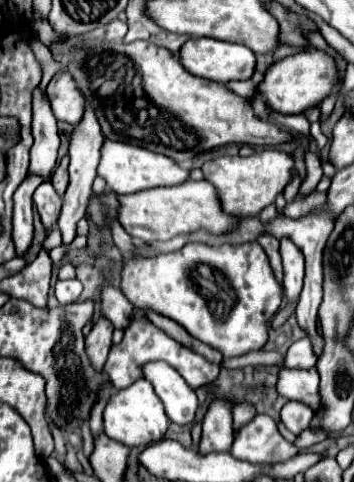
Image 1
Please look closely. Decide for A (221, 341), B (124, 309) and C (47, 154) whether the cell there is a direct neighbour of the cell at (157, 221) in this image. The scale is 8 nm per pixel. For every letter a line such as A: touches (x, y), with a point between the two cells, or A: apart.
A: touches (124, 229)
B: apart
C: apart

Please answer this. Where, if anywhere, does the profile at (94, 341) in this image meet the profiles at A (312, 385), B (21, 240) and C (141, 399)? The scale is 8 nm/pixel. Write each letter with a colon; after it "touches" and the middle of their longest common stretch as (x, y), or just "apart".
A: apart
B: apart
C: apart

